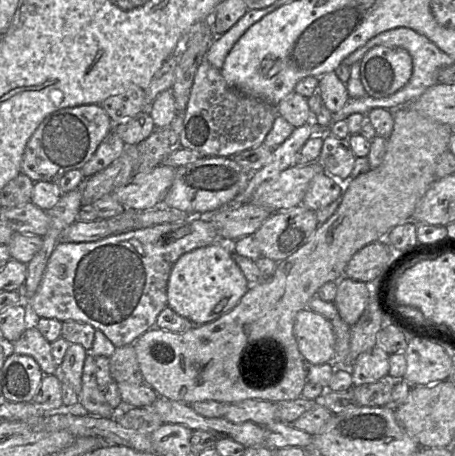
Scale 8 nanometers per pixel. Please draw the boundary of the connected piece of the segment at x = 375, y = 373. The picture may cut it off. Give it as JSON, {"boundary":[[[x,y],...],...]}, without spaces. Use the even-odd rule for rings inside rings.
{"boundary":[[[379,345],[371,350],[361,353],[351,364],[350,369],[354,386],[374,383],[389,374],[389,354]]]}

